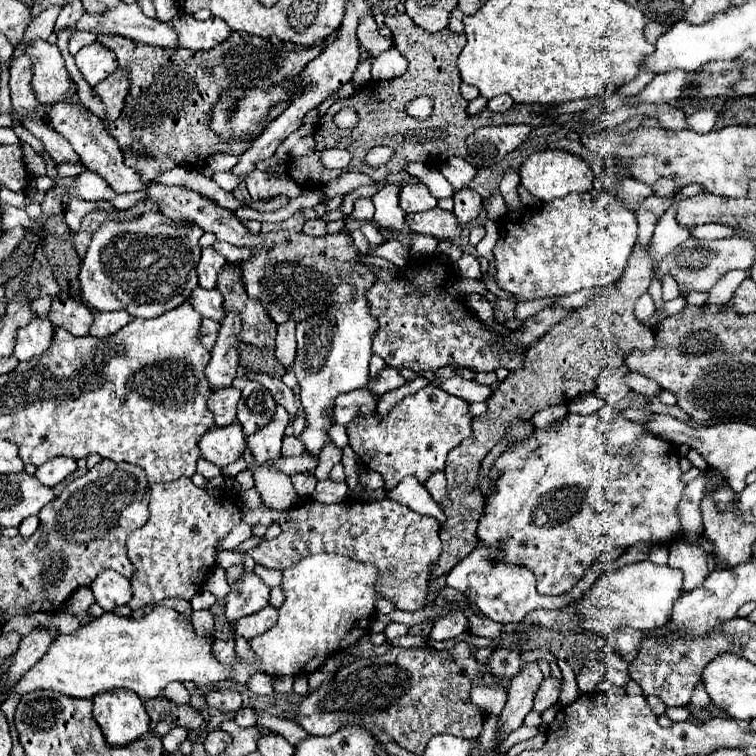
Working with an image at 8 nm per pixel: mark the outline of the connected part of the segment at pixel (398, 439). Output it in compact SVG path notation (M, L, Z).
M427 385L407 395L385 417L373 413L369 419L357 419L357 423L347 423L345 427L349 445L359 455L359 461L367 469L381 473L385 487L391 489L409 473L419 483L425 483L431 473L443 469L447 453L471 435L471 419L473 415L463 399L445 393L437 385Z

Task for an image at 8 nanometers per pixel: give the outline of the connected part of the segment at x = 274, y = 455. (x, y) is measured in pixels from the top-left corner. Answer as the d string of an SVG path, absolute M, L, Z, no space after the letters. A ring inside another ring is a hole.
M277 407L273 423L265 429L247 437L247 447L257 463L267 463L271 459L281 459L281 439L285 435L285 425L289 423L289 413L283 407Z

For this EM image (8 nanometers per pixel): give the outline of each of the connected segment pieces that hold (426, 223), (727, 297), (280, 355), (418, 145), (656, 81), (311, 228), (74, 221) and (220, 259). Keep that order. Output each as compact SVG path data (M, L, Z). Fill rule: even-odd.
M439 207L425 213L405 215L405 225L415 233L433 235L435 239L453 239L461 233L457 217L451 211L443 211Z
M737 269L737 271L727 271L727 273L717 281L717 285L711 289L711 293L709 293L709 297L707 297L707 303L711 303L711 305L725 305L727 301L731 301L731 297L733 297L735 289L739 287L739 283L741 283L743 279L747 279L747 277L749 277L749 273L747 273L747 271L741 271L741 269Z
M285 321L277 327L277 337L275 337L277 345L277 361L283 363L283 367L287 371L291 371L293 367L293 359L295 359L295 323L293 321Z
M387 15L385 17L385 25L391 29L393 35L393 47L397 51L401 51L403 57L407 57L409 67L405 71L403 77L397 77L393 81L369 81L361 87L361 91L355 97L349 99L337 99L325 113L323 123L317 125L315 129L315 141L317 141L317 153L323 149L331 149L331 147L341 147L351 151L353 159L347 165L347 169L325 169L319 161L319 155L307 155L307 157L293 157L289 161L289 177L299 185L299 187L307 187L307 189L317 189L319 183L327 183L335 177L339 177L343 171L361 171L367 173L371 179L375 179L377 183L381 179L385 179L389 173L397 173L403 169L405 163L411 161L421 161L427 167L439 169L449 157L459 155L459 157L467 157L467 147L465 147L465 139L467 135L471 135L475 129L485 127L485 125L503 125L503 123L525 123L525 125L551 125L551 121L555 119L555 115L543 115L541 111L551 109L551 105L513 105L509 113L495 113L495 111L481 111L475 117L467 115L467 101L461 97L459 93L459 69L455 65L459 51L465 45L465 35L455 35L449 29L437 31L437 33L429 33L421 27L417 27L413 23L413 19L409 19L409 15ZM419 95L427 95L435 101L433 107L433 115L419 121L419 119L411 119L405 113L405 105L419 97ZM343 107L351 107L359 113L359 123L355 129L351 131L341 131L335 123L333 123L333 115L343 109ZM373 147L391 147L395 151L395 155L381 167L367 167L365 163L365 155L369 149Z
M667 71L665 75L655 75L653 81L635 97L637 101L647 101L647 103L673 103L681 97L685 85L687 85L685 71Z
M323 219L305 221L305 225L303 225L303 233L309 235L309 237L323 237L323 235L325 235L325 221L323 221Z
M71 199L71 201L69 201L69 207L67 207L67 213L65 213L65 221L67 221L71 233L75 235L75 233L79 231L81 219L83 219L87 213L97 211L97 209L107 209L109 213L117 211L117 209L115 209L111 203L107 203L107 201L95 201L95 203L91 203L91 201L83 201L83 199Z
M213 247L203 249L201 261L199 261L199 265L197 265L199 287L201 287L201 289L213 289L213 287L215 287L215 281L217 281L217 275L219 275L219 271L223 269L225 263L227 263L225 257L219 255Z

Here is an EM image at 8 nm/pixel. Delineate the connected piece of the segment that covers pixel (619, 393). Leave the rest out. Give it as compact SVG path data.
M625 363L617 369L603 369L597 379L597 395L609 405L617 405L631 391L625 383L627 373L629 367Z

